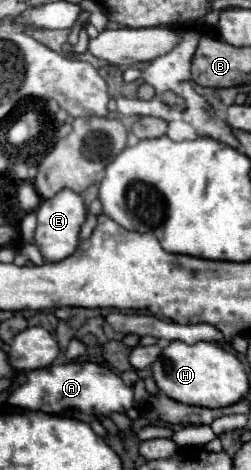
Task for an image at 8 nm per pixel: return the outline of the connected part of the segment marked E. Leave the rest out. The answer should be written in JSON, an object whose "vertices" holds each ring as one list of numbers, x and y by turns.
{"vertices":[[60,191,60,195,42,201,36,209,36,215,38,215,38,227,34,239,44,259,54,263,72,255,72,251,76,251,78,247,78,233,86,219,86,205,82,195,76,195,76,191]]}

